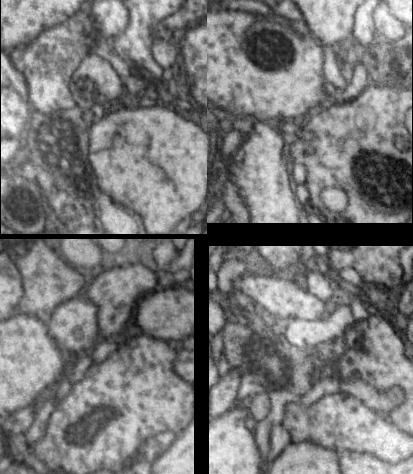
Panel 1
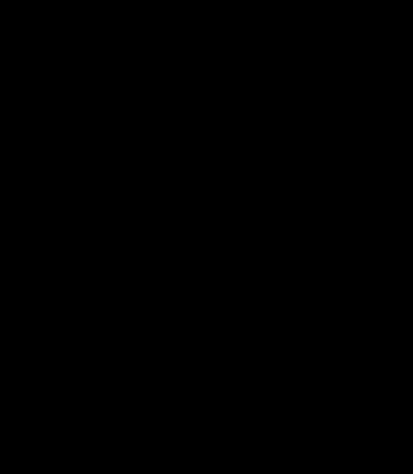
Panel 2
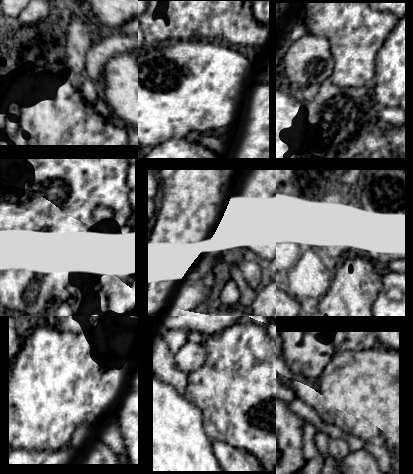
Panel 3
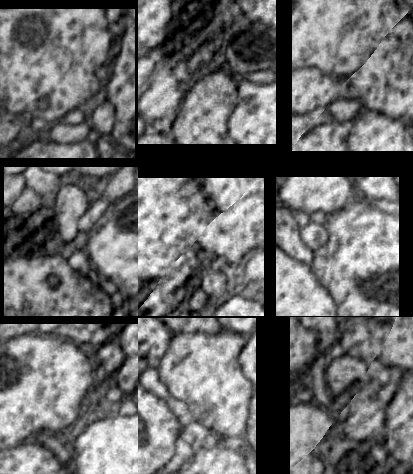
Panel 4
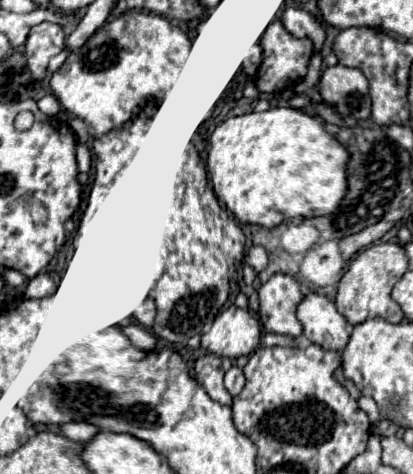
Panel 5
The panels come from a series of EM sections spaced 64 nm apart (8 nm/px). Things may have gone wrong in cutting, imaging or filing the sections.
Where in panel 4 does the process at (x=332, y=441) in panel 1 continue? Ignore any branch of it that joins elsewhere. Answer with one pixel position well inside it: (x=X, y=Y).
(x=304, y=90)

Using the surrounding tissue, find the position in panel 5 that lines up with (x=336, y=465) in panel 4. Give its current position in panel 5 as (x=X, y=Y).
(x=367, y=154)

